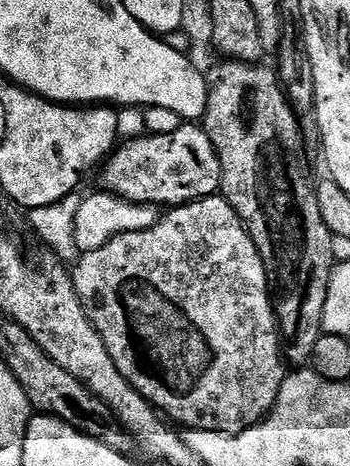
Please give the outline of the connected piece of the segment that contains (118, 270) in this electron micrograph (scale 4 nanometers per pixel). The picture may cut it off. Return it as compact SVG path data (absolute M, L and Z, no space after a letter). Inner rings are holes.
M202 197L199 201L189 201L187 205L171 208L167 213L170 213L167 217L166 214L159 216L152 227L121 233L104 243L104 247L96 247L96 251L81 254L77 258L78 266L73 266L72 269L76 295L88 319L96 327L100 339L104 339L104 347L108 347L108 355L112 355L112 363L116 363L120 375L124 375L130 386L140 395L144 395L155 409L165 414L171 422L179 421L174 423L186 429L243 433L245 429L258 424L273 409L280 395L280 387L288 376L288 362L282 351L282 334L278 332L278 317L274 313L274 302L270 299L266 268L260 259L260 251L256 251L256 243L246 229L246 224L242 222L240 215L236 215L236 211L232 211L225 197Z

